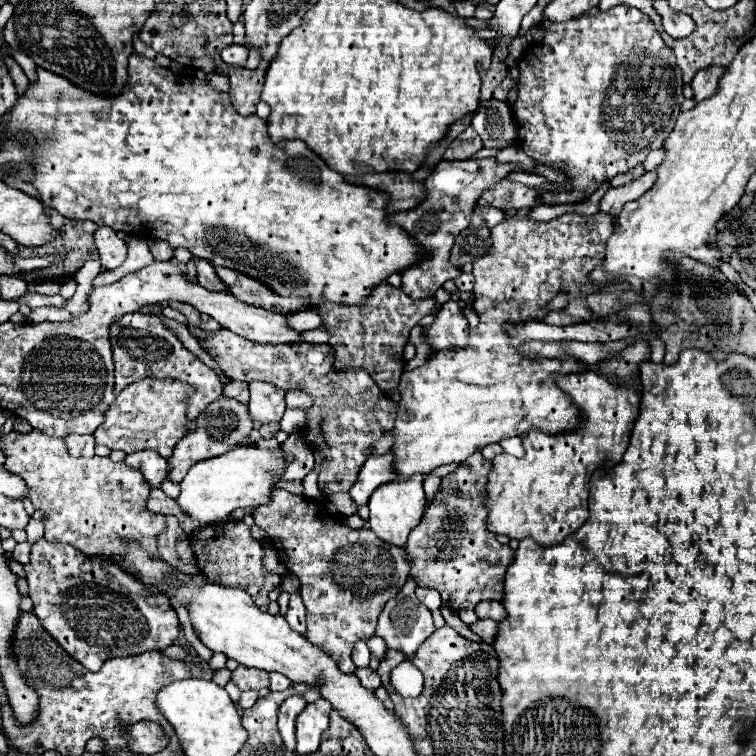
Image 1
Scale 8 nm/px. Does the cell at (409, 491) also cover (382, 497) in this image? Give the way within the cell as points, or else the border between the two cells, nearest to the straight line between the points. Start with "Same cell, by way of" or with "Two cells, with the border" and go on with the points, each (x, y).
Same cell, by way of (393, 491)

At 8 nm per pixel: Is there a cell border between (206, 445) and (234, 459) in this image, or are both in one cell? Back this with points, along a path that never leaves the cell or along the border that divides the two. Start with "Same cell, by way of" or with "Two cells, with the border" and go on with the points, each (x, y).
Two cells, with the border (180, 484), (191, 469), (191, 466), (194, 466), (197, 462), (222, 456), (239, 445)

